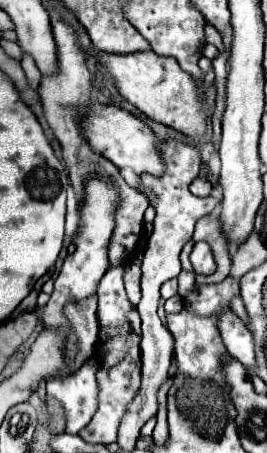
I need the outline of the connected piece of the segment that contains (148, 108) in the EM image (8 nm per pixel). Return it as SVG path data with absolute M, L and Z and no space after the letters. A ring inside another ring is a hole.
M136 51L128 55L98 53L98 63L110 73L118 93L132 103L142 115L164 123L192 139L198 139L206 129L204 99L194 79L180 69L174 57L160 57L154 51Z

